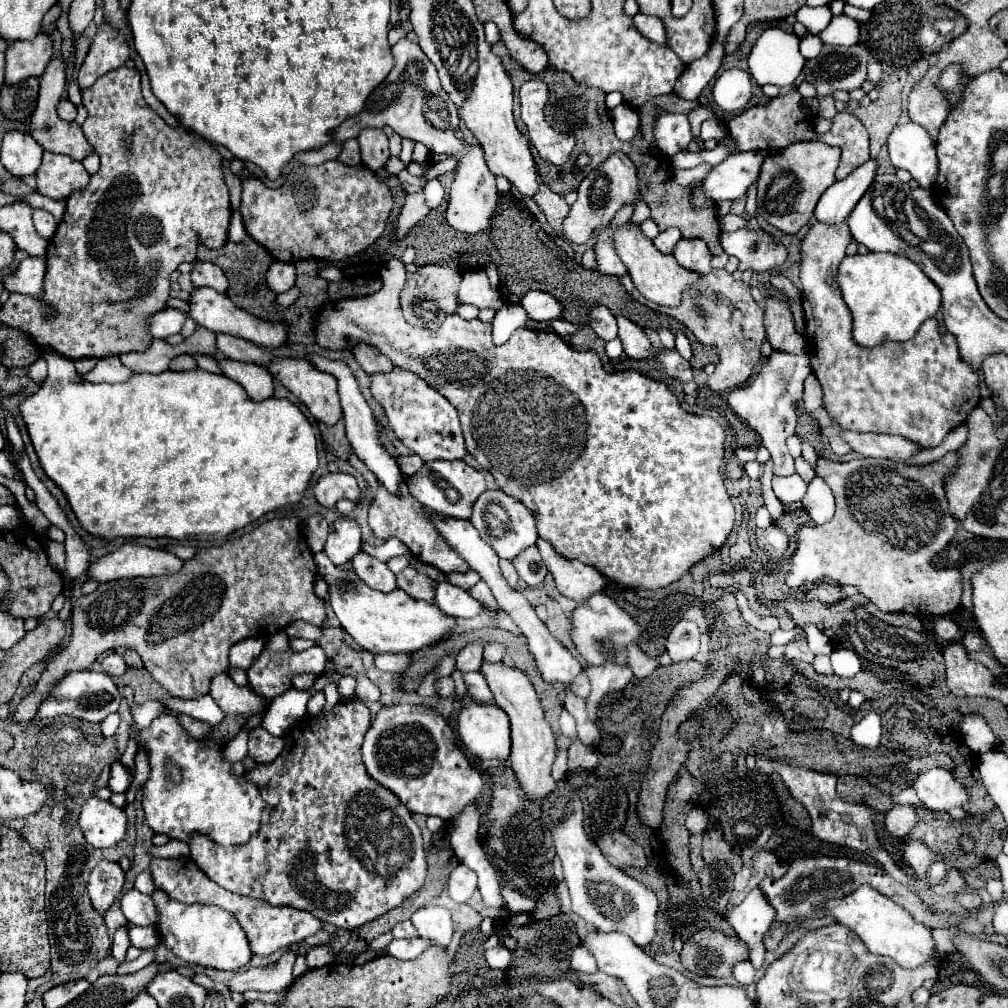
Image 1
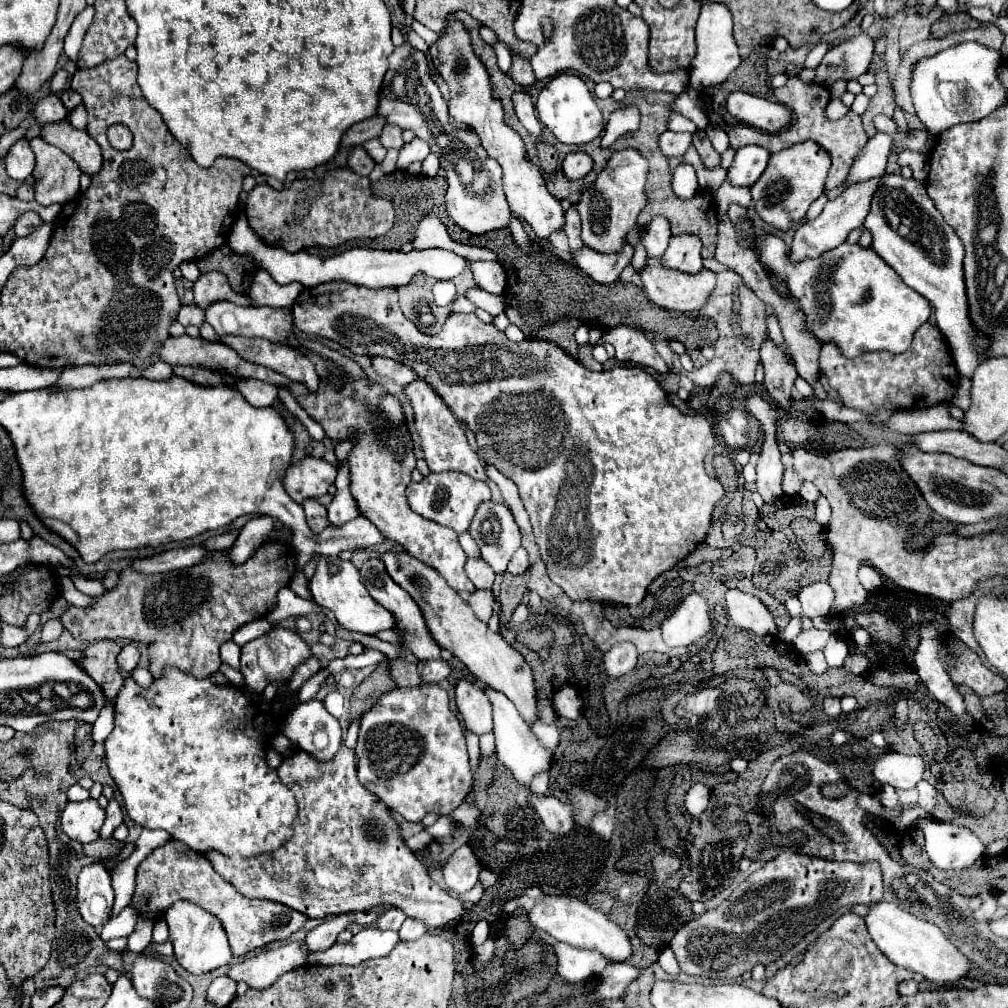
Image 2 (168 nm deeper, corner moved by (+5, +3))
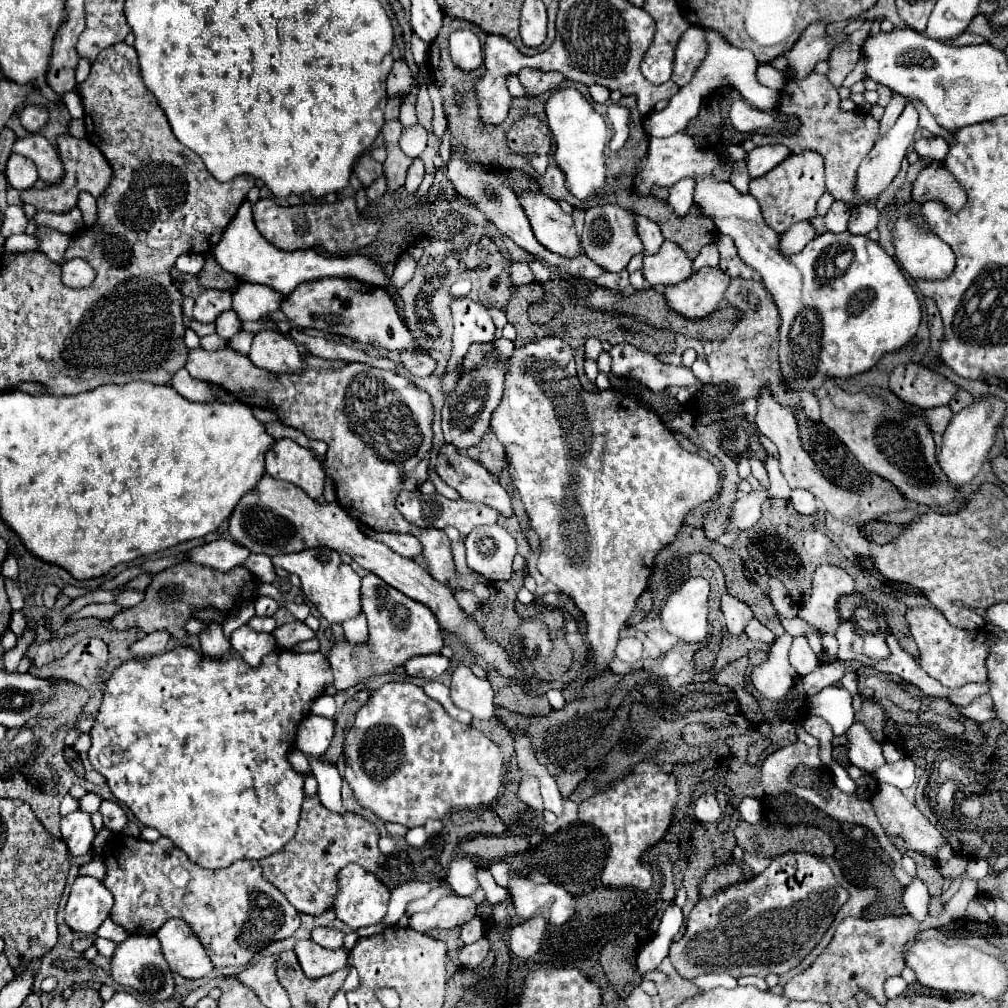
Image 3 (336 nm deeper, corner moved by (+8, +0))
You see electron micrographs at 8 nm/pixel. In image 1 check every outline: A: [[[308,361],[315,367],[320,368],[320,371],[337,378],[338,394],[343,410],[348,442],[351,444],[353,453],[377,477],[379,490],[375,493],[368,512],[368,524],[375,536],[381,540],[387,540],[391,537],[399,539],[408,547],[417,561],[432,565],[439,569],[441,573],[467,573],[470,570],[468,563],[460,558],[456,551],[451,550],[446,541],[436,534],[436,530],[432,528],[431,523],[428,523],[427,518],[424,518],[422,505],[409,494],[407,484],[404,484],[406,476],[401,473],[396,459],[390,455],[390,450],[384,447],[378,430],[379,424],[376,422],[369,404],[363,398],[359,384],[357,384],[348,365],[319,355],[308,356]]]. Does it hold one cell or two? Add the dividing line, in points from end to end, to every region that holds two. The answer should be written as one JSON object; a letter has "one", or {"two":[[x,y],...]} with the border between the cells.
{"A":{"two":[[379,484],[392,494],[398,495],[404,484]]}}

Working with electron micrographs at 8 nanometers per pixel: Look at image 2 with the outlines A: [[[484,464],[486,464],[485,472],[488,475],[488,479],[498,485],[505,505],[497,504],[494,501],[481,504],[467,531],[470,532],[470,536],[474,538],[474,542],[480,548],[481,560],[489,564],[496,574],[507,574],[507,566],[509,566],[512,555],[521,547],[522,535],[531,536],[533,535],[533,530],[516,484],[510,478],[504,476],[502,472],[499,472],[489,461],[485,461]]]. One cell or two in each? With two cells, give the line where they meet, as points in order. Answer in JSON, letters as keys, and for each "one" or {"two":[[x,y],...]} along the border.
{"A":{"two":[[506,504],[514,520],[521,535]]}}

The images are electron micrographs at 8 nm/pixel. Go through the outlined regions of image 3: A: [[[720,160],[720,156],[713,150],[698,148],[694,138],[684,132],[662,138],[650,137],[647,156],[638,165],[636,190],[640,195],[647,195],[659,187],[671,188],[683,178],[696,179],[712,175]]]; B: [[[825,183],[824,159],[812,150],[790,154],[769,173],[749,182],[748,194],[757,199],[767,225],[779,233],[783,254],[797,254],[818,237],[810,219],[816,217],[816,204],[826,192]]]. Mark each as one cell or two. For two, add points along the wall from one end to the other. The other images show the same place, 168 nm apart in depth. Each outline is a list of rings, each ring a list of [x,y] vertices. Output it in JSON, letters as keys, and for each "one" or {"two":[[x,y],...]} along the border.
{"A":"one","B":{"two":[[809,221],[798,220],[794,222],[780,236]]}}

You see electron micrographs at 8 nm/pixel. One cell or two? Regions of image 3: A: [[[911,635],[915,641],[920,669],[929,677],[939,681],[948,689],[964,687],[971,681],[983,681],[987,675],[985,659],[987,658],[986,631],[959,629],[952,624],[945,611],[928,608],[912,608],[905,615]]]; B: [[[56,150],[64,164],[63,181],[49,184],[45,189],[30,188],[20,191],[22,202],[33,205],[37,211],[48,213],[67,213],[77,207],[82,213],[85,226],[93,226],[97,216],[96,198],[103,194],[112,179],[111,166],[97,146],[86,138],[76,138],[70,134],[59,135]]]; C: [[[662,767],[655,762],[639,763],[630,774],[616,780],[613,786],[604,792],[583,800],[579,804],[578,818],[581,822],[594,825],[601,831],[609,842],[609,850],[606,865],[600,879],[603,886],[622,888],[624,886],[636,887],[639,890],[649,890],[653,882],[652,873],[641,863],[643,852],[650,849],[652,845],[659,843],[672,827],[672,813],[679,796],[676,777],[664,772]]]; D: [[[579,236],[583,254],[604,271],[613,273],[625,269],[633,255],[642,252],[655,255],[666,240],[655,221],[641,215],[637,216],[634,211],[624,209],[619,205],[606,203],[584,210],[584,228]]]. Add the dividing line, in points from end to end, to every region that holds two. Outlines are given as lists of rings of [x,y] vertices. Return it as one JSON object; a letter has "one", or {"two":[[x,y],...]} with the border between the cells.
{"A":"one","B":{"two":[[95,198],[83,190],[77,196],[76,206]]},"C":"one","D":{"two":[[638,216],[635,219],[635,230],[642,242],[644,251]]}}

